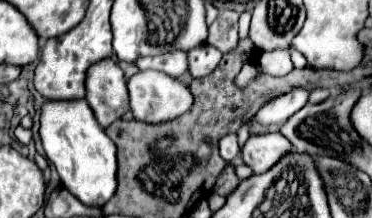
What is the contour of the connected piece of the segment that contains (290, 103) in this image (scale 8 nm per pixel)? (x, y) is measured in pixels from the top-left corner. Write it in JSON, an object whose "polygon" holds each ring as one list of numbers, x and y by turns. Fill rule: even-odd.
{"polygon":[[295,88,289,94,283,94,279,98,273,98,267,102,255,116,255,120,263,126,273,126,273,124,283,124,287,118,291,118,295,112,299,112,307,104,309,92,303,88]]}

